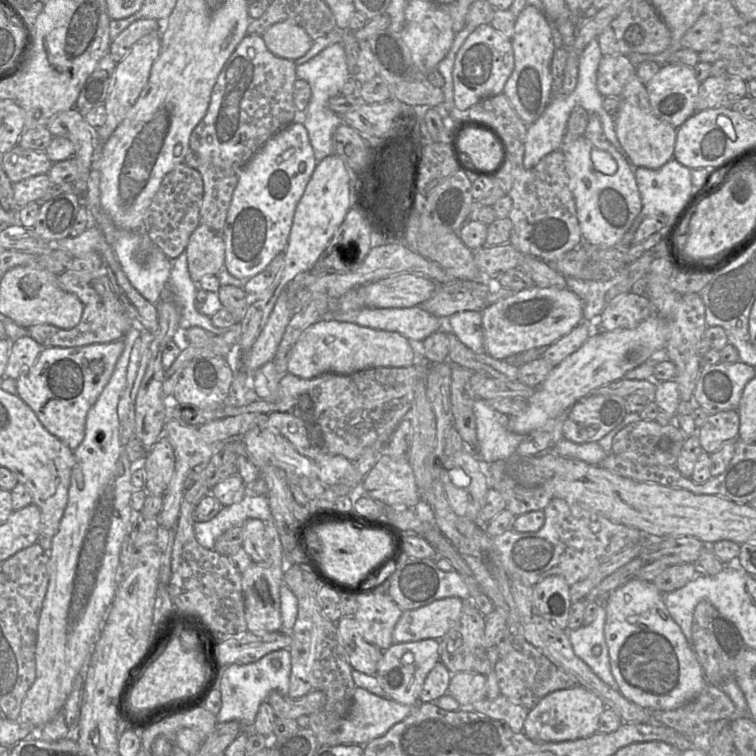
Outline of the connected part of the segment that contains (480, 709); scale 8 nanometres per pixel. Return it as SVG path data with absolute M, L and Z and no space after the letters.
M502 694L495 699L486 698L474 703L470 708L461 709L471 709L494 720L503 721L516 733L523 732L524 721L529 712L526 708L512 703Z

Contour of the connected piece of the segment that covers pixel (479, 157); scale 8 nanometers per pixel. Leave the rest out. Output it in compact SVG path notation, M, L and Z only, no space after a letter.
M463 126L455 137L456 147L465 152L472 163L481 169L493 169L499 162L501 150L491 133Z

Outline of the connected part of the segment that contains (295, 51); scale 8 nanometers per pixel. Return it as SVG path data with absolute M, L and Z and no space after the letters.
M293 20L273 24L262 38L272 54L292 61L304 56L313 44L307 32Z

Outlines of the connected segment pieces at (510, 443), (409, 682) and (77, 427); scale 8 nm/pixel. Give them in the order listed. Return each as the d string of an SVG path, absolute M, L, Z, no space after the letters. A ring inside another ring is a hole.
M476 398L473 403L476 420L476 457L483 465L498 460L508 460L515 455L525 436L509 430L510 417L489 406L488 402Z
M436 639L393 643L383 651L375 676L387 697L401 704L417 705L424 681L439 660L439 642Z
M123 339L80 347L45 347L33 367L16 380L17 395L33 410L49 433L74 451L85 437L87 414L110 381L123 350Z

